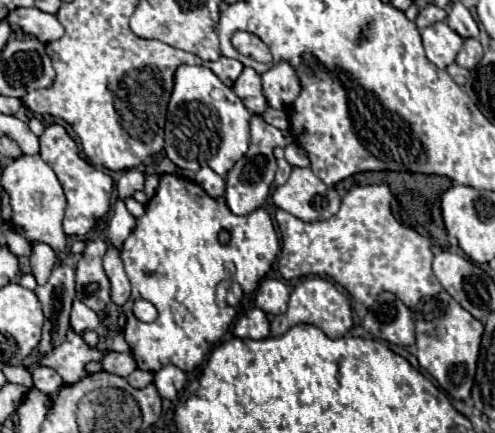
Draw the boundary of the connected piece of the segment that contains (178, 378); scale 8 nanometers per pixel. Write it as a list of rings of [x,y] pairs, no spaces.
[[[162,366],[162,370],[154,372],[154,384],[162,398],[176,400],[178,392],[186,386],[186,374],[176,366]]]

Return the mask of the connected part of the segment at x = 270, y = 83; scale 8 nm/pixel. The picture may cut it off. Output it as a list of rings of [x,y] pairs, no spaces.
[[[282,62],[262,74],[262,92],[270,108],[288,110],[300,92],[300,82],[290,64]]]

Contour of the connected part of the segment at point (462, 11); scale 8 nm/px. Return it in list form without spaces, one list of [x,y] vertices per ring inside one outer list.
[[[454,2],[450,12],[448,12],[448,18],[446,18],[448,26],[458,32],[462,38],[478,38],[478,24],[476,20],[472,18],[470,10],[462,4],[462,2]]]

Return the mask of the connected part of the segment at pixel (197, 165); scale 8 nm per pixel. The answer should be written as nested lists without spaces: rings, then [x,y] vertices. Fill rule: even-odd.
[[[180,66],[174,78],[174,92],[168,102],[166,156],[178,166],[198,172],[202,166],[224,176],[248,152],[250,112],[242,100],[204,66]],[[216,112],[216,114],[214,114]]]

